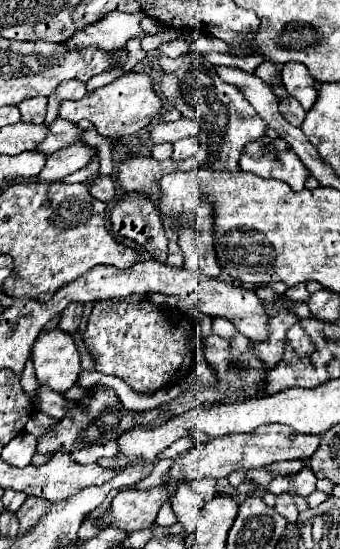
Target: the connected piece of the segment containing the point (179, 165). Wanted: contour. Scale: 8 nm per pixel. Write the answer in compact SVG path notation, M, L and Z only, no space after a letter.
M126 157L118 165L118 183L124 191L140 191L148 197L160 199L160 189L158 181L172 171L190 171L196 167L198 161L196 157L186 157L182 161L166 159L166 161L156 161L152 157Z

